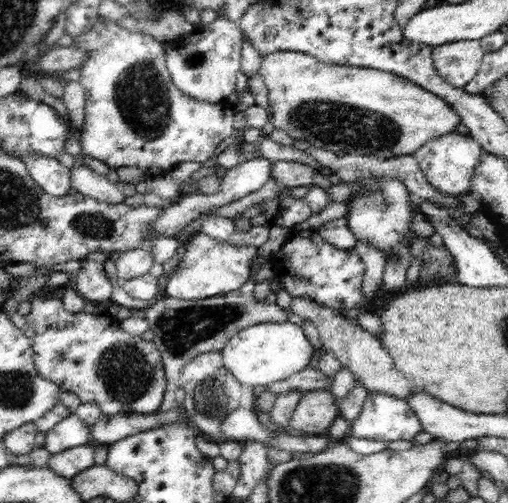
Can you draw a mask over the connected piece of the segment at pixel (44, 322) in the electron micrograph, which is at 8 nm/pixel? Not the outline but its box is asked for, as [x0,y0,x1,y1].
[26,298,167,416]

